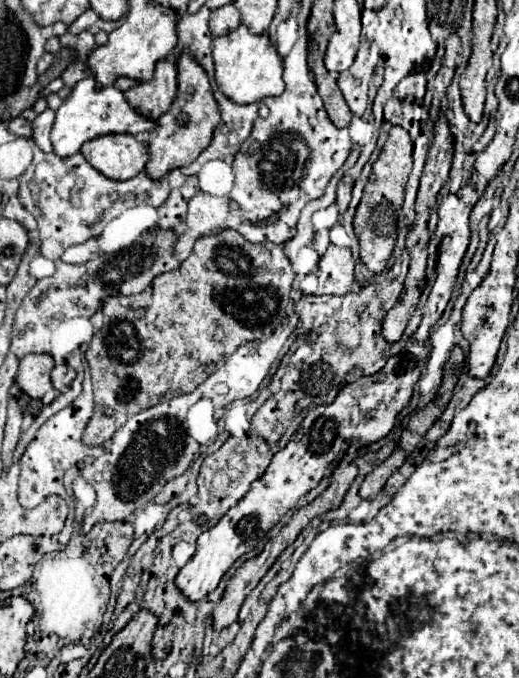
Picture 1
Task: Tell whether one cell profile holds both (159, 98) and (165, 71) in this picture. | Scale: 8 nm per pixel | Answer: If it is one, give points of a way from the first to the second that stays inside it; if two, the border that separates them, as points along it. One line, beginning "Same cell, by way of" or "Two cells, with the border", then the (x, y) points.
Same cell, by way of (161, 88)

